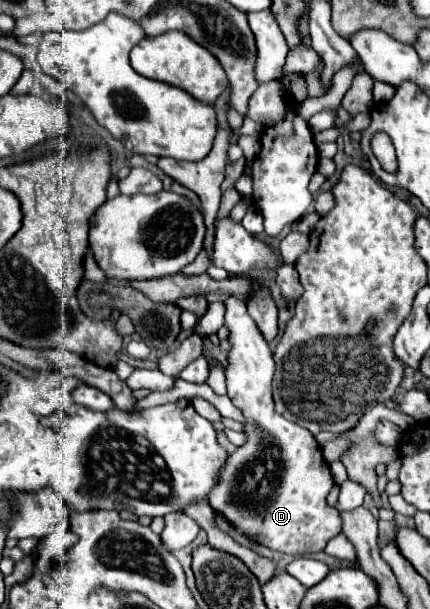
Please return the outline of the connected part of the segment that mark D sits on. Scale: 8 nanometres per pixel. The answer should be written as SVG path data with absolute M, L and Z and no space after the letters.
M229 298L223 304L225 304L225 328L229 330L227 340L231 344L229 366L227 366L227 394L247 420L245 422L247 444L241 446L235 454L229 454L219 484L211 492L209 498L211 508L229 518L229 522L235 524L239 530L245 530L245 534L257 536L261 544L265 544L271 550L279 550L293 556L301 556L305 552L319 552L333 536L341 532L341 516L335 508L327 504L327 494L335 484L329 464L325 462L321 448L309 430L285 420L273 410L271 380L275 374L275 362L269 344L257 330L253 318L247 314L245 302Z

